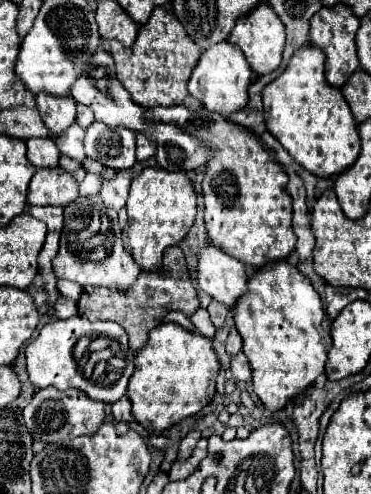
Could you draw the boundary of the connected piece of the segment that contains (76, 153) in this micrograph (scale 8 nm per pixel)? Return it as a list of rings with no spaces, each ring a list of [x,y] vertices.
[[[72,123],[64,133],[60,133],[60,135],[54,137],[54,143],[58,145],[60,153],[72,157],[78,163],[82,163],[84,157],[86,157],[82,141],[84,141],[84,129],[78,123]]]

